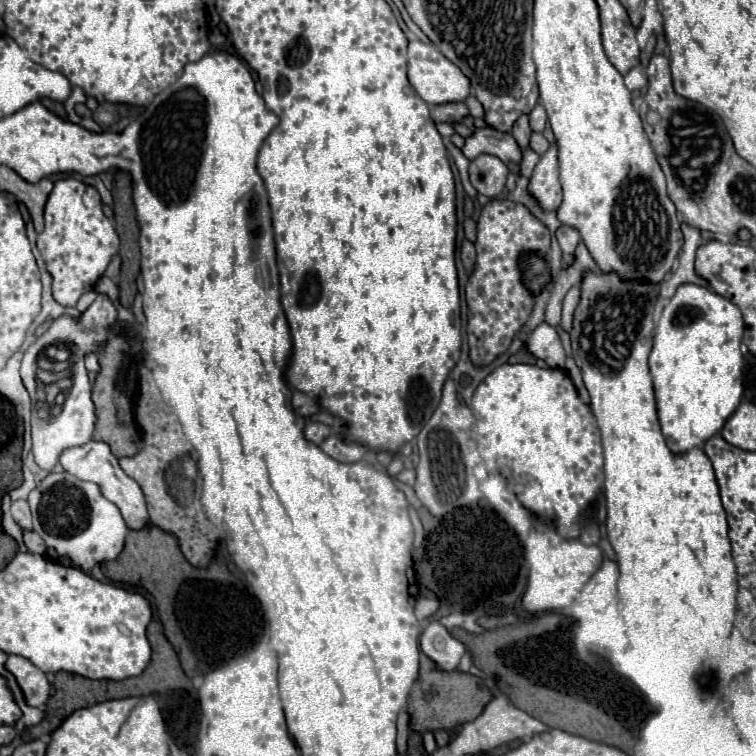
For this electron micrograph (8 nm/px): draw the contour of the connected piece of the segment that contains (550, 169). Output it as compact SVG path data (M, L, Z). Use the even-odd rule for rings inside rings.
M552 144L534 168L528 186L530 194L540 202L544 210L558 210L558 190L562 200L562 188L558 180L558 148Z

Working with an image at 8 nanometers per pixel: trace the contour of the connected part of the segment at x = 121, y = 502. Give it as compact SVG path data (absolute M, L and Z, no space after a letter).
M90 440L90 442L86 442L86 444L82 444L82 446L66 448L66 450L60 454L60 464L62 464L62 468L64 468L66 472L74 474L78 480L90 480L90 482L98 484L98 486L100 486L100 490L104 492L104 496L106 496L108 500L112 500L112 502L120 508L120 512L122 512L122 516L124 516L124 520L126 520L128 528L140 528L140 524L144 524L144 520L148 520L148 510L146 510L146 500L144 500L142 488L138 486L138 482L136 482L136 480L132 480L132 478L130 478L130 476L128 476L128 474L120 468L118 458L112 454L112 450L110 450L110 446L108 446L106 442Z

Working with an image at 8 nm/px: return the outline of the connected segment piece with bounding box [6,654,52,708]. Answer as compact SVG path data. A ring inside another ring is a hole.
M10 656L6 662L6 668L16 676L20 688L26 694L26 702L36 708L44 708L50 698L50 678L46 672L36 668L28 658L24 656Z

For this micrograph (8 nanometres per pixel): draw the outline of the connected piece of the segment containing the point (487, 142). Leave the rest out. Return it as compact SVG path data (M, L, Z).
M494 128L476 130L474 136L466 138L462 152L468 160L474 160L480 154L494 154L506 164L518 164L522 160L522 148L514 140L514 136L510 132L498 132Z

